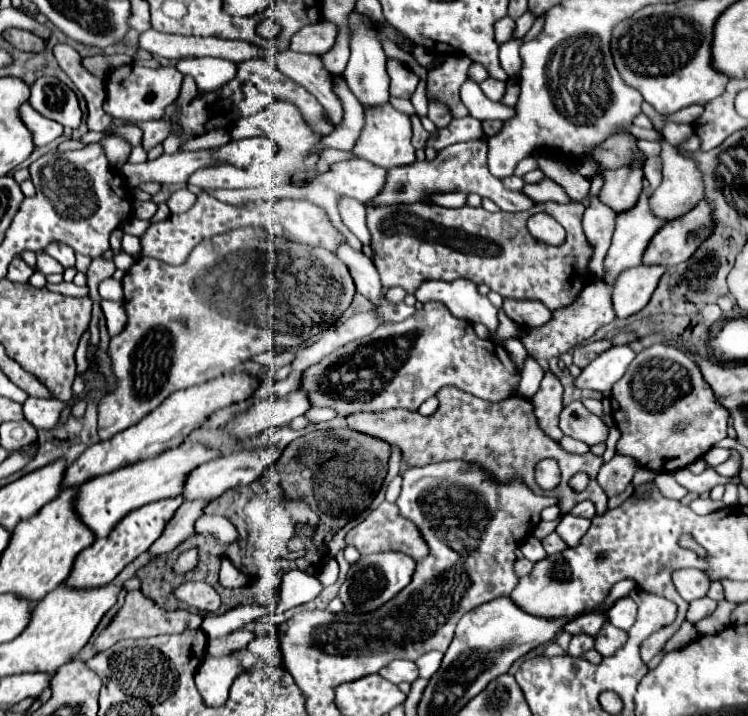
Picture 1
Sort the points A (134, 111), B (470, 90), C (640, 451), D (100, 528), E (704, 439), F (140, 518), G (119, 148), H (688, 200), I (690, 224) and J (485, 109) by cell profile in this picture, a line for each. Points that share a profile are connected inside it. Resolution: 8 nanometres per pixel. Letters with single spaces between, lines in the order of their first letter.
A
B J
C E
D
F
G
H
I

